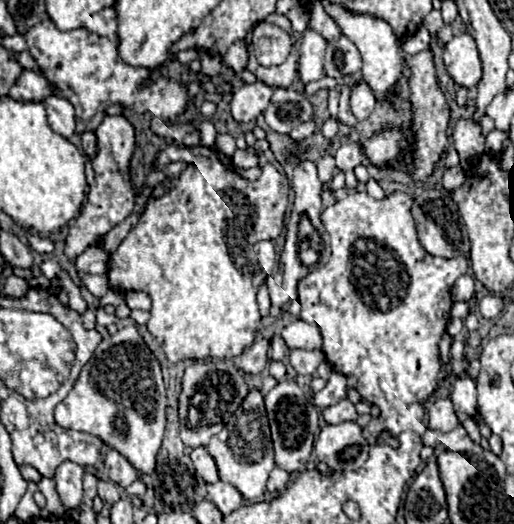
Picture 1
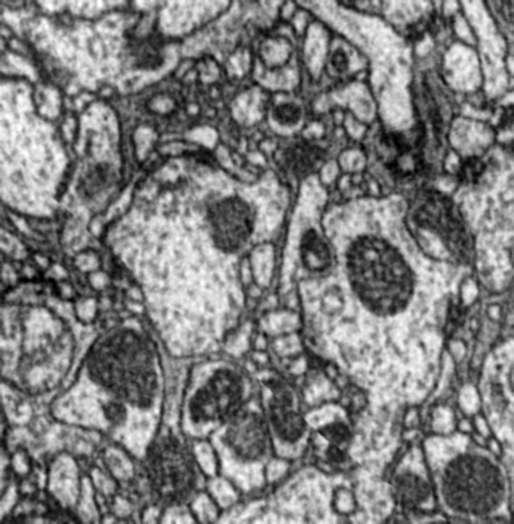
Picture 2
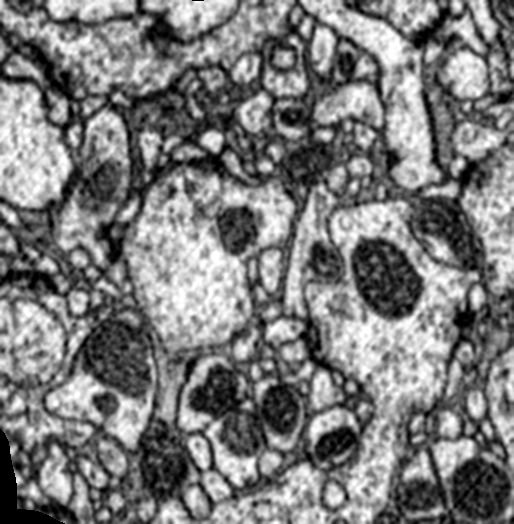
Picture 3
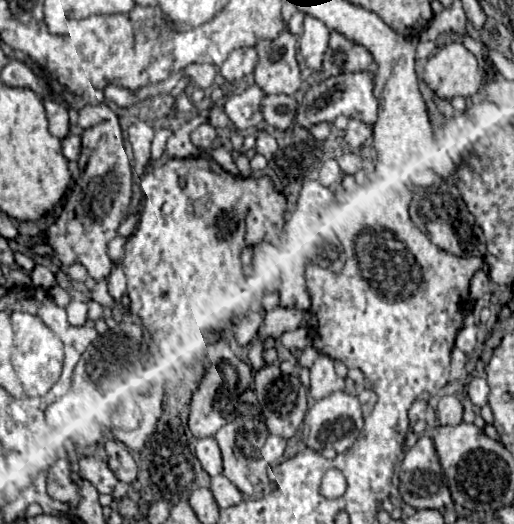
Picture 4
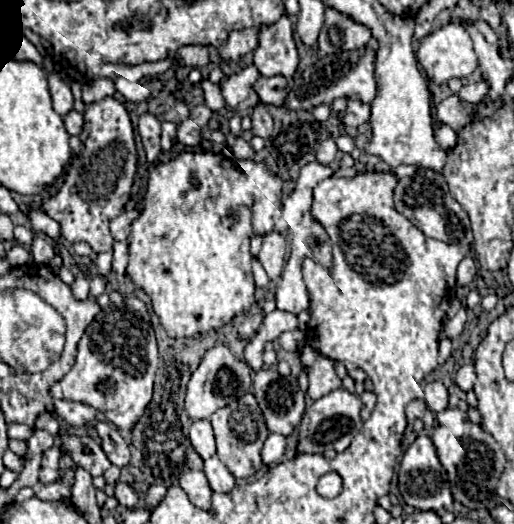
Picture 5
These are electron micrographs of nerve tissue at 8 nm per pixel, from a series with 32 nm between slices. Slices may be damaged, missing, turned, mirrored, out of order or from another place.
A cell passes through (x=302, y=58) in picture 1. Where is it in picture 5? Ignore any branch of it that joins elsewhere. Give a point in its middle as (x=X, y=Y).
(x=310, y=21)

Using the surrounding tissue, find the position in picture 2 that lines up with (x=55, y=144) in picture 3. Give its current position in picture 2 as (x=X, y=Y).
(x=48, y=138)

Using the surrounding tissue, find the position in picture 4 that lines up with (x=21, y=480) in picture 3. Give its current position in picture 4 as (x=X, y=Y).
(x=28, y=482)

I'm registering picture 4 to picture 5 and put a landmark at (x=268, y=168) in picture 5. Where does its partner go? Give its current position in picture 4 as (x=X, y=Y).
(x=272, y=188)

